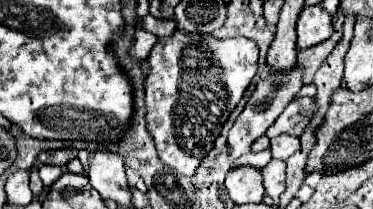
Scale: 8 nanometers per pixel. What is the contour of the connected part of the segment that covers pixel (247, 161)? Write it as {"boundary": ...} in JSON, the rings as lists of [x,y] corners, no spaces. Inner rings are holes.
{"boundary":[[[266,149],[266,151],[260,151],[260,153],[246,153],[238,161],[234,161],[232,165],[234,167],[238,167],[238,165],[252,165],[252,167],[260,167],[262,169],[262,167],[266,167],[270,163],[270,159],[272,159],[270,149]]]}

